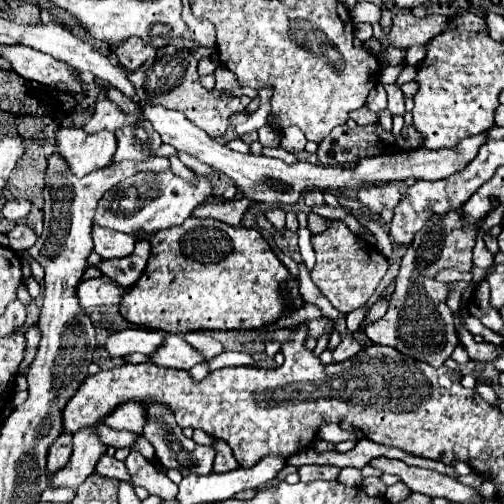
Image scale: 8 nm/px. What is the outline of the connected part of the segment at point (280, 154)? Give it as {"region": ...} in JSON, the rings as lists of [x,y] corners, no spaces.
{"region":[[[277,146],[277,148],[263,148],[263,154],[271,156],[271,158],[281,158],[283,162],[289,162],[289,164],[297,162],[297,158],[293,154],[289,154],[287,150],[283,150],[281,146]]]}

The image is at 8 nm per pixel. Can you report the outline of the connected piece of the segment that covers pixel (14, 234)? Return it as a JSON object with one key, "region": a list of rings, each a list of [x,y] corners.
{"region":[[[23,224],[15,226],[7,234],[7,238],[9,238],[9,244],[11,244],[13,250],[27,250],[27,248],[31,248],[37,242],[37,234],[31,228],[23,226]]]}

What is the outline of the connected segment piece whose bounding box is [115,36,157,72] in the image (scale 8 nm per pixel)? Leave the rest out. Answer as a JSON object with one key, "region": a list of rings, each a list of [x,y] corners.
{"region":[[[133,36],[131,40],[125,40],[123,44],[117,46],[115,54],[119,58],[119,62],[129,70],[135,72],[141,64],[145,64],[149,58],[155,58],[155,48],[151,44],[145,44],[143,40],[139,40],[137,36]]]}

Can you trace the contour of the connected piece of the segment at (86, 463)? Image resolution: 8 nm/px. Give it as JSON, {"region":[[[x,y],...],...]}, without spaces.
{"region":[[[81,428],[73,434],[73,454],[71,460],[65,464],[65,468],[61,468],[53,480],[51,486],[67,486],[67,488],[77,488],[79,484],[83,484],[83,480],[95,472],[95,466],[99,462],[99,458],[107,452],[107,446],[101,442],[101,438],[97,436],[97,428]]]}

